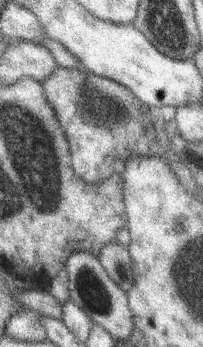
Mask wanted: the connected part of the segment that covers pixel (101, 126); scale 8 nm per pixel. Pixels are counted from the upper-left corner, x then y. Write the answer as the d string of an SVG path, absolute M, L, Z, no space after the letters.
M56 67L40 85L68 140L71 169L85 183L98 184L114 173L121 174L128 157L155 156L158 143L153 128L147 126L154 112L139 104L127 88L75 67Z

